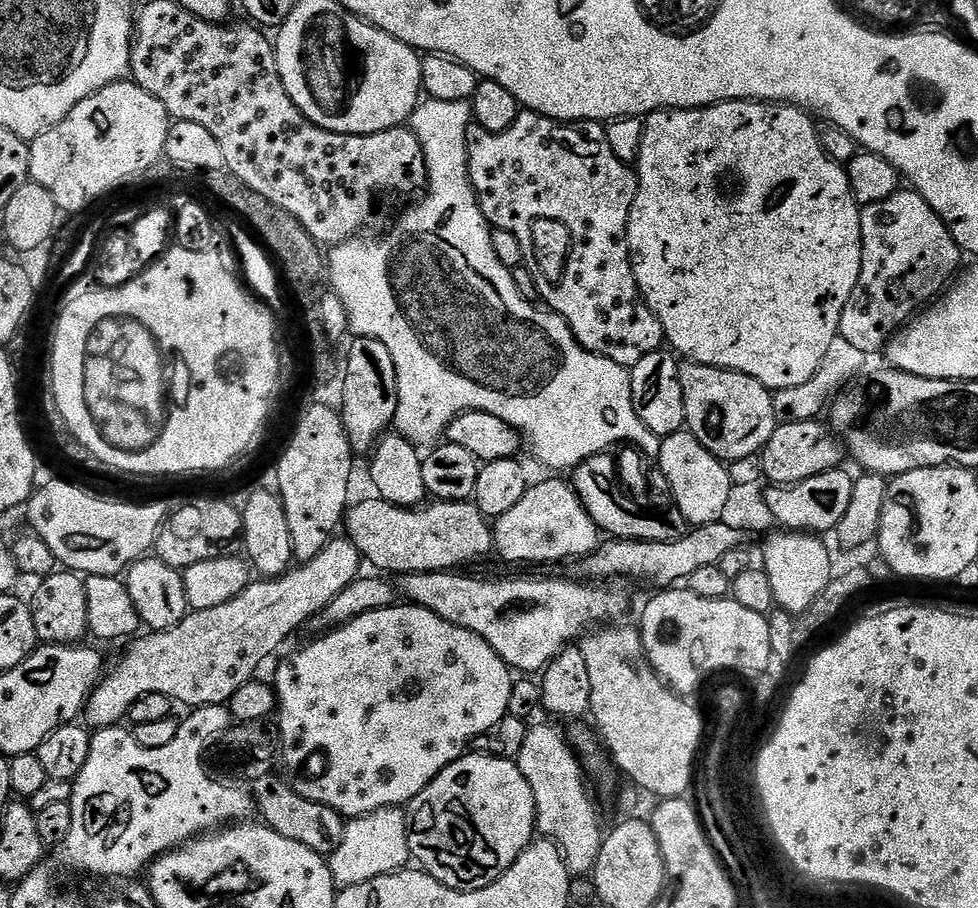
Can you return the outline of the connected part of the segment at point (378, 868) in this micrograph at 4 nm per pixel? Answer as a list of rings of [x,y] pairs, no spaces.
[[[400,806],[374,810],[365,816],[349,819],[345,823],[338,850],[327,857],[332,881],[341,889],[362,886],[362,882],[370,882],[370,878],[382,878],[391,872],[407,869],[411,860],[408,817]]]

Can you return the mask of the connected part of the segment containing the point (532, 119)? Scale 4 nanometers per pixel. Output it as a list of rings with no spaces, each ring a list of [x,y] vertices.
[[[522,110],[518,114],[518,118],[506,130],[501,132],[485,132],[476,130],[468,137],[468,177],[472,183],[472,189],[476,191],[476,197],[480,203],[482,214],[486,217],[489,225],[493,229],[501,228],[502,230],[510,230],[510,234],[514,234],[514,238],[518,240],[528,240],[528,220],[532,218],[532,214],[544,214],[544,216],[556,216],[562,218],[566,222],[566,232],[568,232],[568,250],[566,250],[566,266],[564,266],[564,274],[558,274],[558,278],[552,282],[550,290],[556,290],[552,298],[545,298],[543,303],[547,305],[551,311],[557,316],[564,319],[570,326],[570,330],[574,334],[576,341],[586,350],[590,350],[599,356],[610,358],[614,362],[618,362],[623,368],[629,370],[638,362],[642,362],[642,358],[646,358],[646,354],[661,351],[662,345],[665,343],[664,331],[658,322],[658,318],[644,303],[644,299],[640,296],[640,291],[636,285],[634,278],[634,270],[632,269],[632,256],[628,253],[628,219],[630,218],[630,210],[634,206],[634,198],[636,197],[636,174],[629,165],[622,163],[614,154],[614,150],[610,150],[610,142],[608,134],[603,123],[595,120],[586,120],[583,122],[561,122],[552,120],[549,116],[543,116],[537,112],[529,112]]]

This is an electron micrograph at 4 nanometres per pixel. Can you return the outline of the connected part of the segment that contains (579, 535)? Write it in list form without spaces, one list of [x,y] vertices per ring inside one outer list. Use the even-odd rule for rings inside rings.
[[[567,479],[544,480],[541,484],[533,483],[511,510],[495,517],[492,524],[492,543],[495,555],[500,555],[512,564],[556,564],[559,560],[572,562],[581,556],[588,556],[595,548],[600,547],[602,533],[600,527],[590,518],[584,503],[580,501],[580,495]]]

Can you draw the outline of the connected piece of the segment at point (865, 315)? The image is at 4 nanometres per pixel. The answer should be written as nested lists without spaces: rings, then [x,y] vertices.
[[[901,190],[882,202],[863,205],[860,229],[862,270],[858,274],[858,286],[854,286],[854,294],[850,294],[842,310],[838,334],[865,354],[883,353],[889,340],[949,287],[950,281],[957,275],[956,267],[960,264],[962,249],[939,214],[915,190]]]

